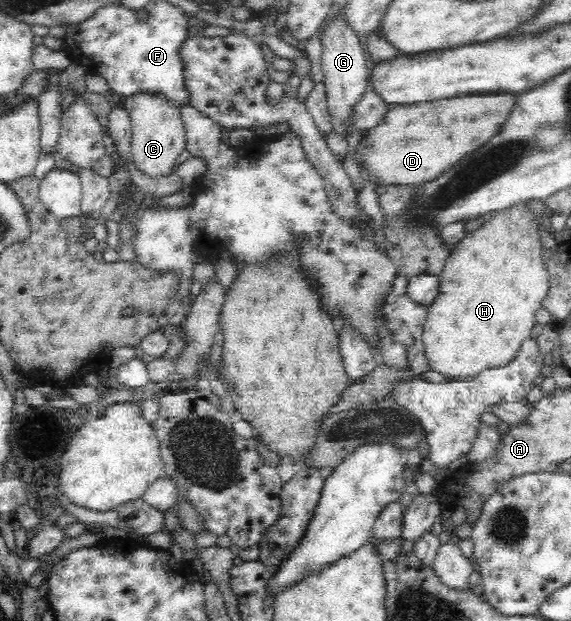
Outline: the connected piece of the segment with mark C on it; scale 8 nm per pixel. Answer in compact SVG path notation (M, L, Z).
M132 95L121 100L131 121L131 154L134 169L150 181L160 181L164 177L174 175L178 169L178 157L186 147L186 132L181 111L170 107L163 99L151 95Z

